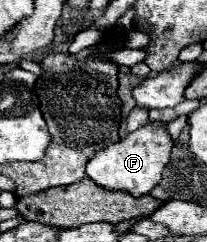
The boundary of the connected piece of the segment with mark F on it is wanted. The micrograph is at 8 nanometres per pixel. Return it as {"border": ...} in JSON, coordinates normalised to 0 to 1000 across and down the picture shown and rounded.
{"border":[[[710,504],[671,537],[614,554],[594,579],[498,612],[420,669],[420,727],[527,785],[604,785],[643,810],[691,810],[729,793],[768,744],[778,711],[816,669],[816,636],[836,612],[826,554],[797,504]]]}

